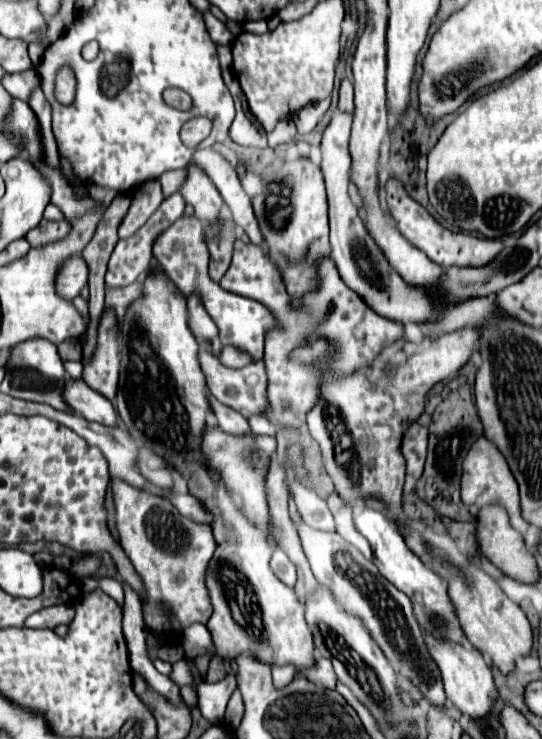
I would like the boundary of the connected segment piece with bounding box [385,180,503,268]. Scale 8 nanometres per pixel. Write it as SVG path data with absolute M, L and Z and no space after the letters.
M387 180L385 190L387 190L387 204L389 204L389 210L395 218L395 222L397 222L399 232L415 248L423 250L441 268L447 268L447 266L483 266L489 260L493 260L493 256L503 248L503 244L499 240L483 240L483 238L477 238L477 236L471 236L471 234L445 230L437 220L433 220L433 216L419 202L415 202L405 192L401 182L397 182L397 180Z

